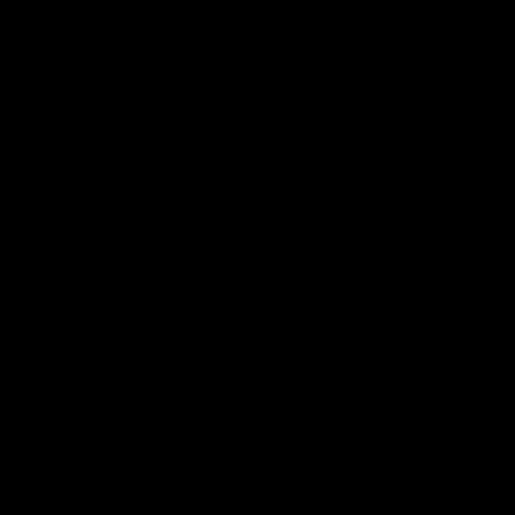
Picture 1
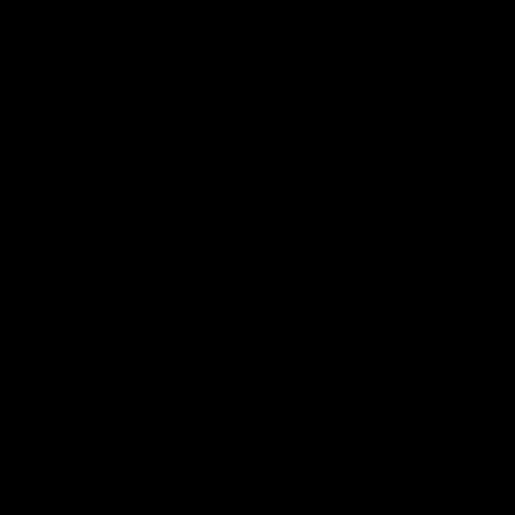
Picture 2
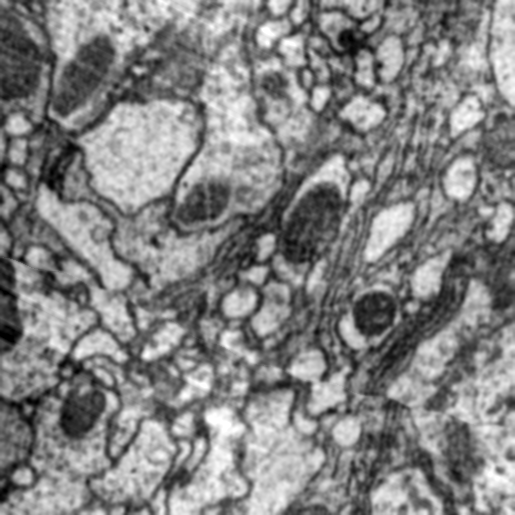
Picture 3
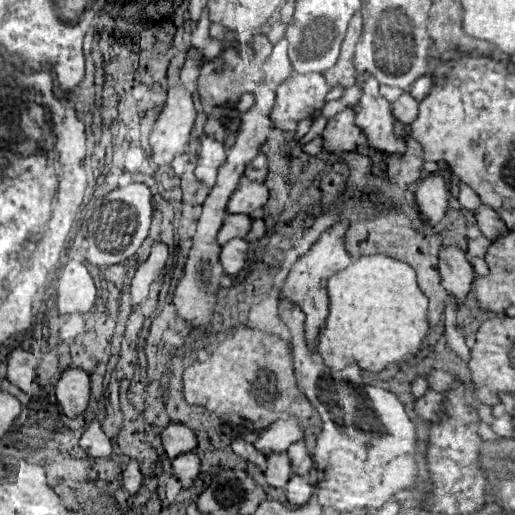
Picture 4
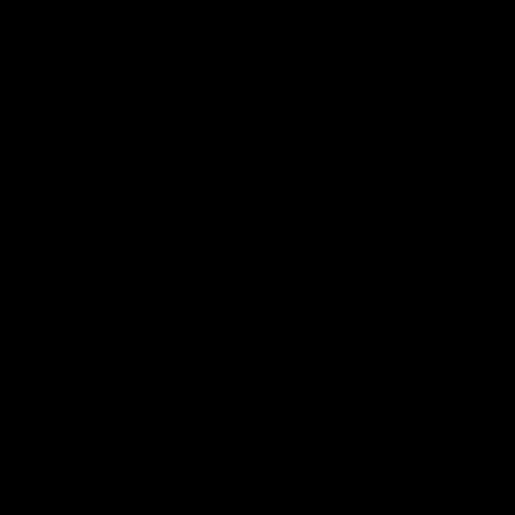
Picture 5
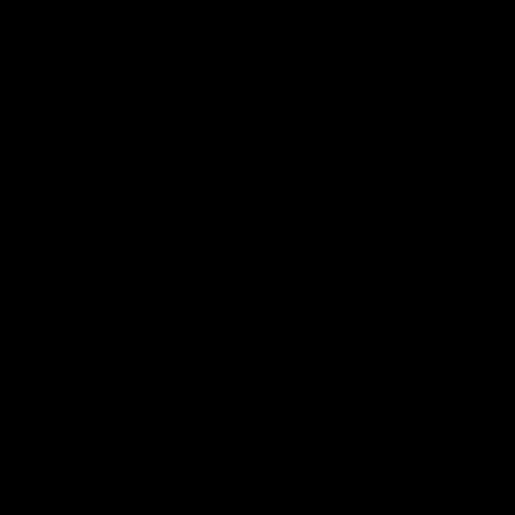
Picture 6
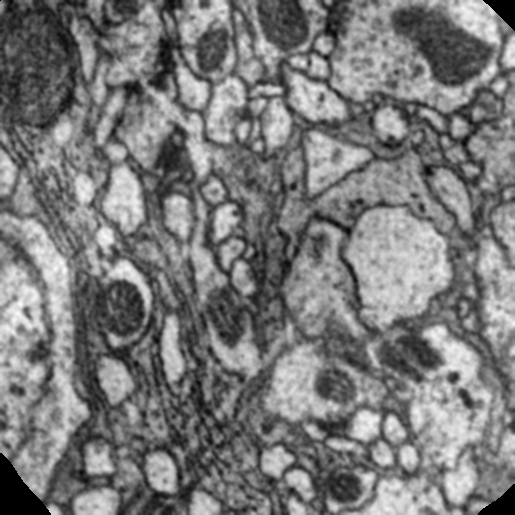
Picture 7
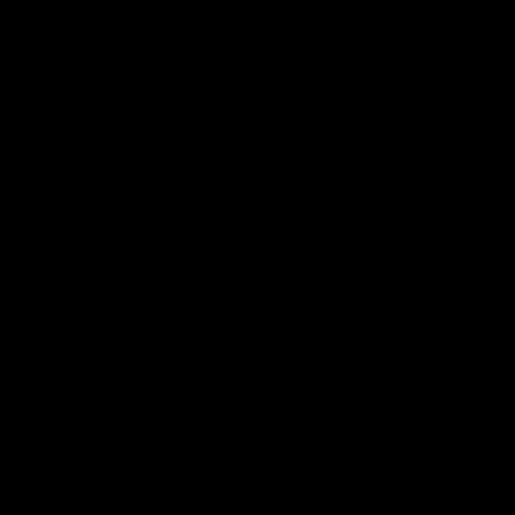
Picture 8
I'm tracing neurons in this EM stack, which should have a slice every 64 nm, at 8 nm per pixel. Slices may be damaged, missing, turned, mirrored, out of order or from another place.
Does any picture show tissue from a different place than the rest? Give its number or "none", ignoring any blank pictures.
none

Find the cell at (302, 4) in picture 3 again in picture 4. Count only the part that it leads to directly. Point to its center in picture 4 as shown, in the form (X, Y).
(278, 469)

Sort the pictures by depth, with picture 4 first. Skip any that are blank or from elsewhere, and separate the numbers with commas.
4, 7, 3

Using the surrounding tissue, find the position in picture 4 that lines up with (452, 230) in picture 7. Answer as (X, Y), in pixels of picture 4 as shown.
(444, 313)

